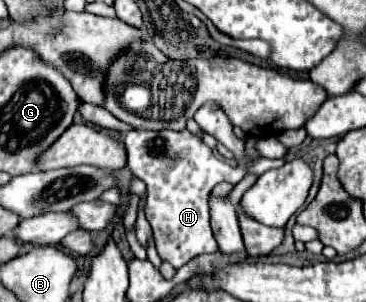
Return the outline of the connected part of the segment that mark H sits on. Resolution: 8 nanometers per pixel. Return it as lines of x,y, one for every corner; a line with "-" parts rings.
131,129
123,143
127,151
127,167
147,185
145,215
153,229
159,257
167,259
177,269
199,253
217,251
217,243
209,225
207,197
211,189
223,181
237,185
245,177
247,165
227,165
213,155
213,151
203,143
199,135
187,129

